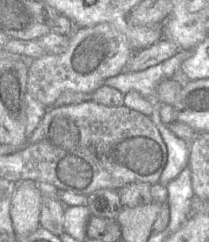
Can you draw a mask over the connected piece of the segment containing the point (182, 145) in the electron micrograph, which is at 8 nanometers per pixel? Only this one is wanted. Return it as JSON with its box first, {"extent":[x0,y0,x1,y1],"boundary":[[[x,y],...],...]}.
{"extent":[150,98,190,186],"boundary":[[[155,98],[153,100],[153,113],[150,115],[152,121],[158,128],[166,146],[167,146],[167,163],[161,173],[158,183],[166,186],[170,181],[175,179],[183,169],[188,166],[190,158],[190,143],[176,136],[160,118],[159,103]]]}

